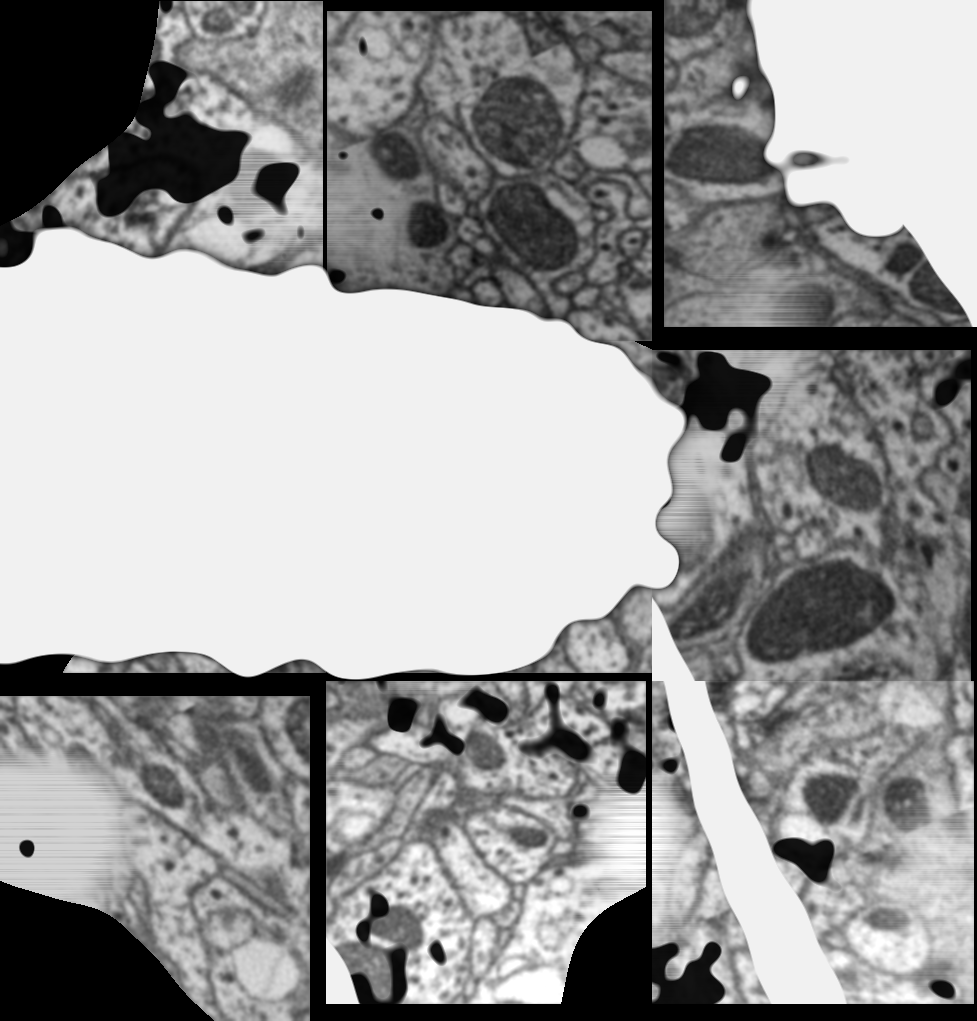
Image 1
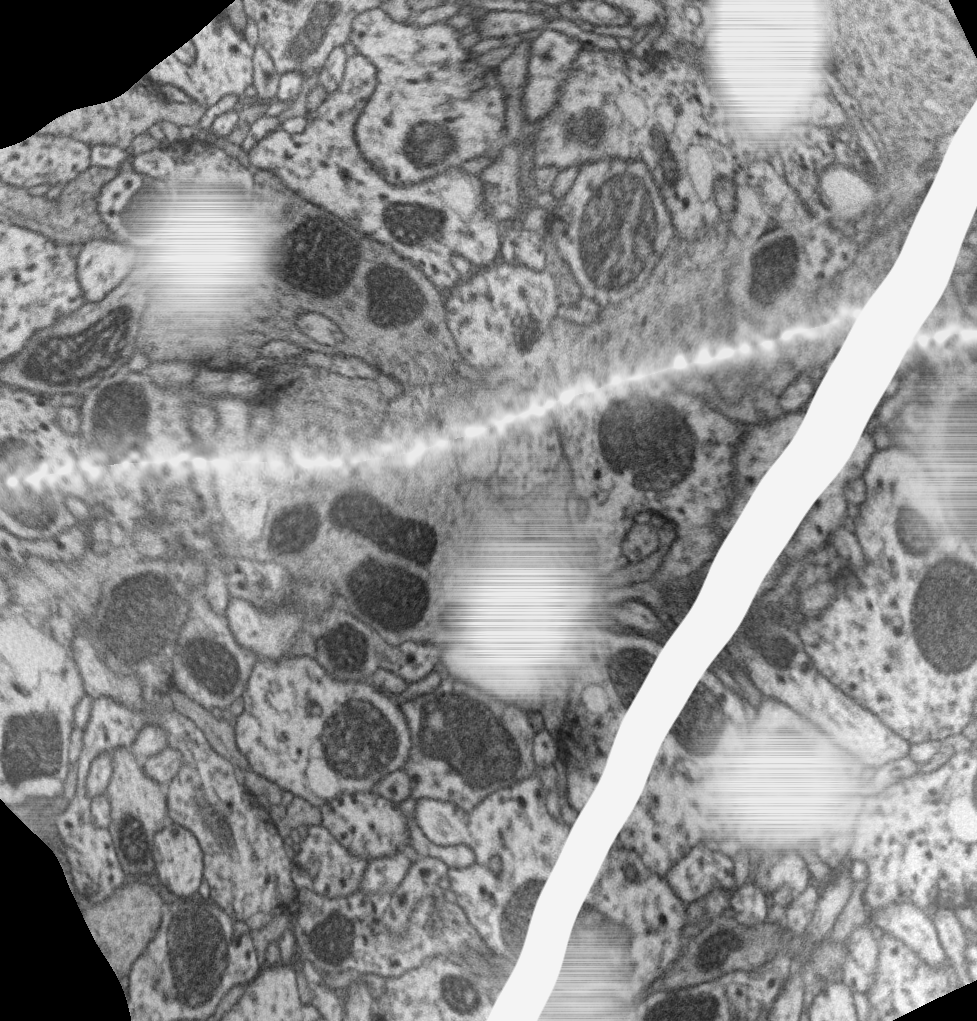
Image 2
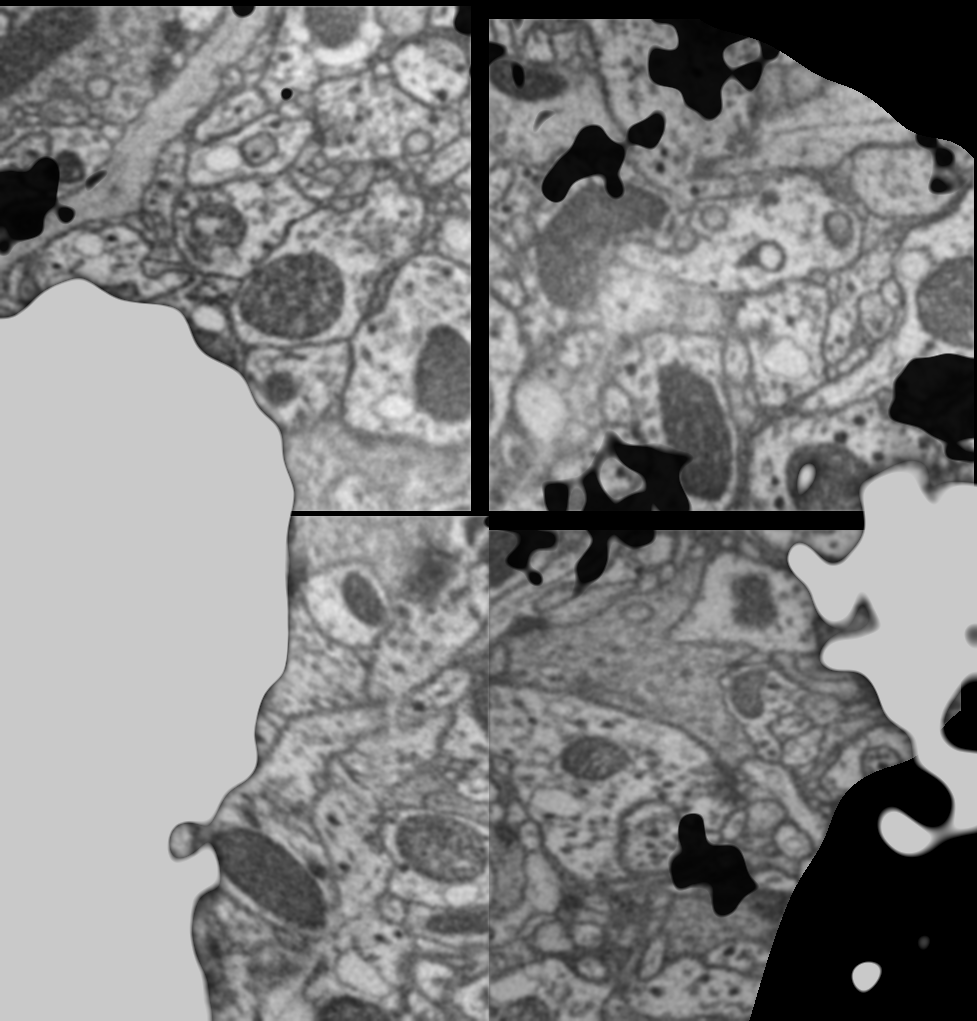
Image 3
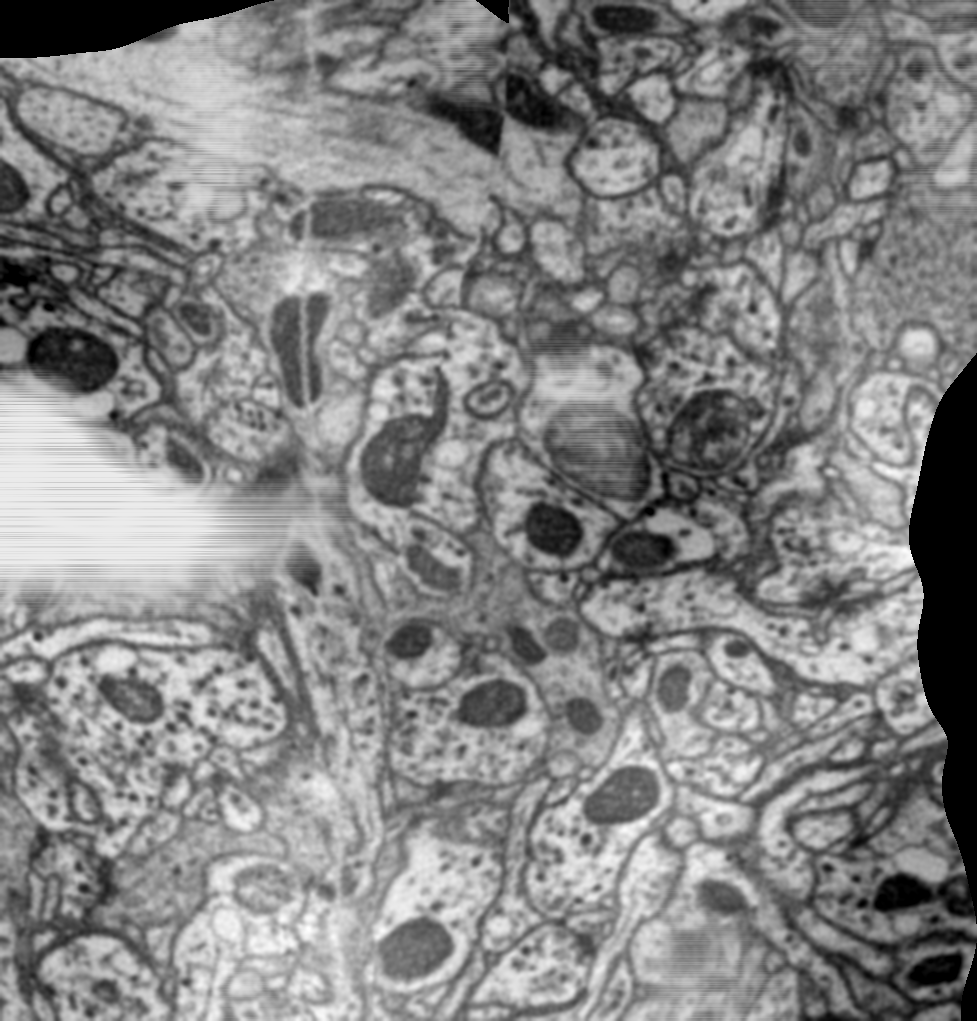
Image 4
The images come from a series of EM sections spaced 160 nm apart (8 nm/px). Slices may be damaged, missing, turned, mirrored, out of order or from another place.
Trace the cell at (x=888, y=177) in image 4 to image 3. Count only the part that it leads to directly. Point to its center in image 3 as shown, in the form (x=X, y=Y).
(x=200, y=14)

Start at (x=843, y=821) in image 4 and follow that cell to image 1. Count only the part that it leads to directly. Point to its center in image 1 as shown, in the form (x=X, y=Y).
(x=485, y=894)

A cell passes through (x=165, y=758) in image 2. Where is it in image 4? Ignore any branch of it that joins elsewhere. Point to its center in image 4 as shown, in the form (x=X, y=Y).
(x=558, y=250)

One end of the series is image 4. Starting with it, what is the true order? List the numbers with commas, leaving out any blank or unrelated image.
4, 3, 1, 2

